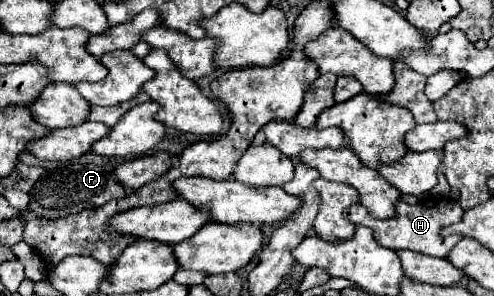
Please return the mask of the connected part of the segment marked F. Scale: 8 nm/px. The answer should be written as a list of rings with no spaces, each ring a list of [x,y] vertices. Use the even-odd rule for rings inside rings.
[[[85,153],[83,157],[65,163],[65,167],[47,171],[33,185],[33,189],[29,193],[31,195],[29,211],[33,215],[39,215],[39,217],[57,219],[57,217],[77,213],[83,209],[101,207],[111,199],[125,197],[125,189],[123,189],[123,185],[119,185],[117,177],[113,173],[115,167],[117,167],[117,159],[107,159],[107,157],[101,157],[95,153]]]

